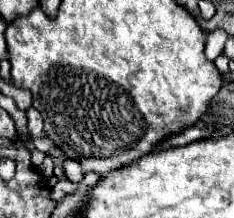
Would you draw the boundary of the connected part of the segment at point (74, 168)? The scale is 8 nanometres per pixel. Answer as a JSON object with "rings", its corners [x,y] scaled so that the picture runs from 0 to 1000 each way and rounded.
{"rings":[[[282,729],[282,748],[265,757],[265,775],[274,775],[274,803],[282,803],[282,821],[291,830],[342,830],[359,803],[350,803],[350,784],[342,784],[342,748],[333,739],[316,739],[316,729]]]}

